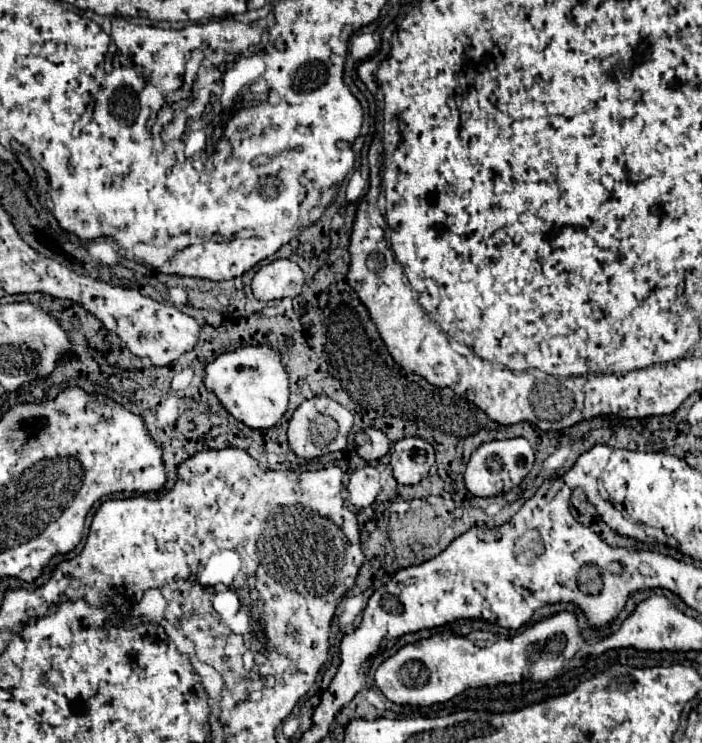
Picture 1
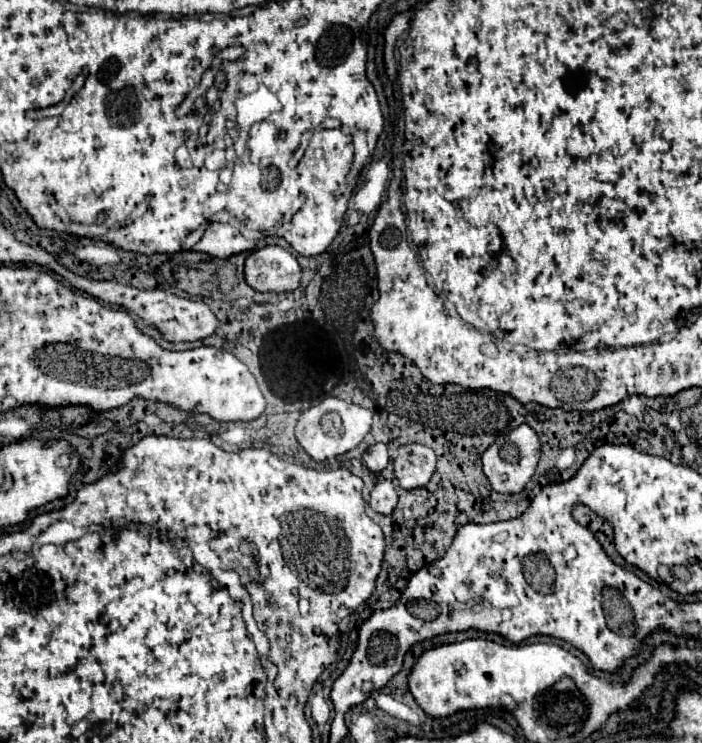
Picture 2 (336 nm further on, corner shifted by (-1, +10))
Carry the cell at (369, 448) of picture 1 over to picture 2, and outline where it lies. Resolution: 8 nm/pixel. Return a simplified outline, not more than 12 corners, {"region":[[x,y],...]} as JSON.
{"region":[[373,443],[363,453],[363,463],[379,475],[387,463],[387,445]]}

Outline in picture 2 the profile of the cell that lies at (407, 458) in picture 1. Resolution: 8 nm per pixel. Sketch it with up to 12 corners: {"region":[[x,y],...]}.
{"region":[[399,447],[395,477],[403,489],[425,487],[435,471],[433,449]]}

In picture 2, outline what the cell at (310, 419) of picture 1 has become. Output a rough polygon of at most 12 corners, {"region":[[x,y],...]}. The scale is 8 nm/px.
{"region":[[329,397],[301,413],[299,445],[315,459],[355,449],[371,411]]}

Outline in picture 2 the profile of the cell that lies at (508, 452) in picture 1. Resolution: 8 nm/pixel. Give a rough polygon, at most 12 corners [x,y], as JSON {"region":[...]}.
{"region":[[529,425],[483,453],[497,493],[521,493],[535,473],[541,443]]}

